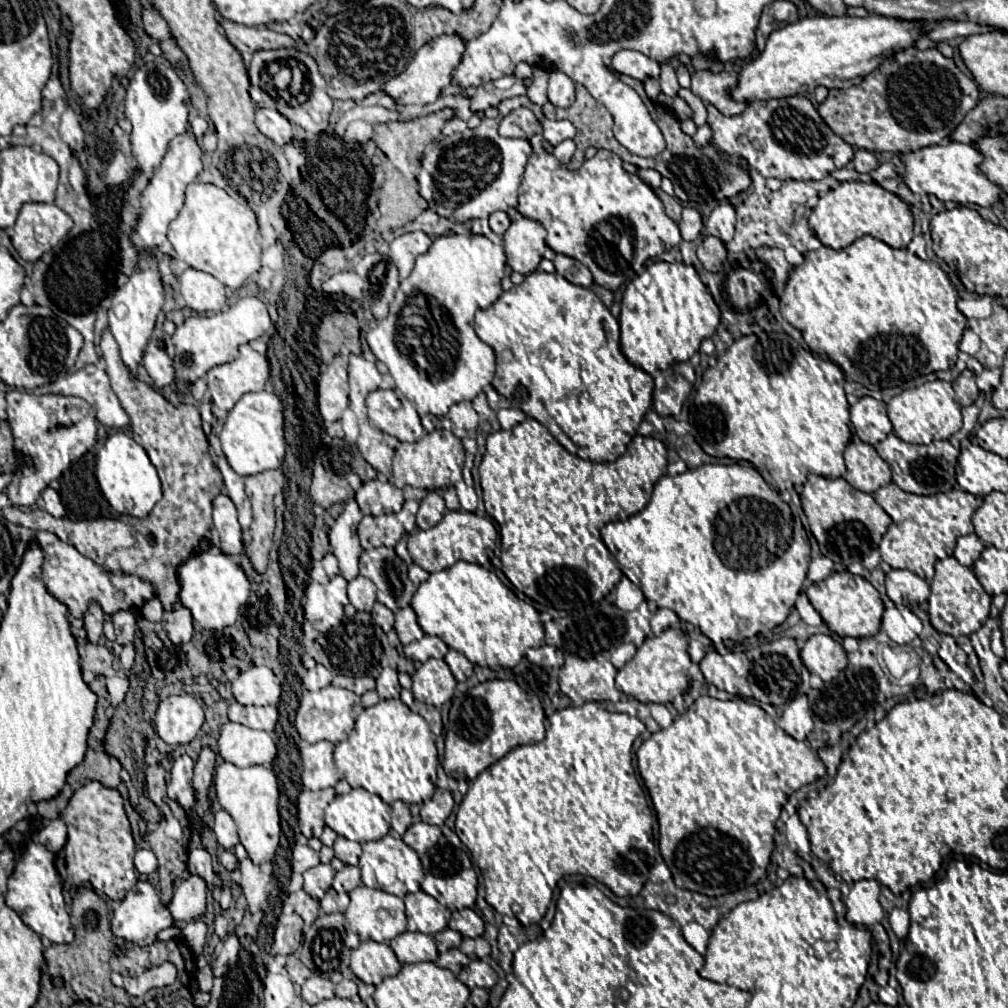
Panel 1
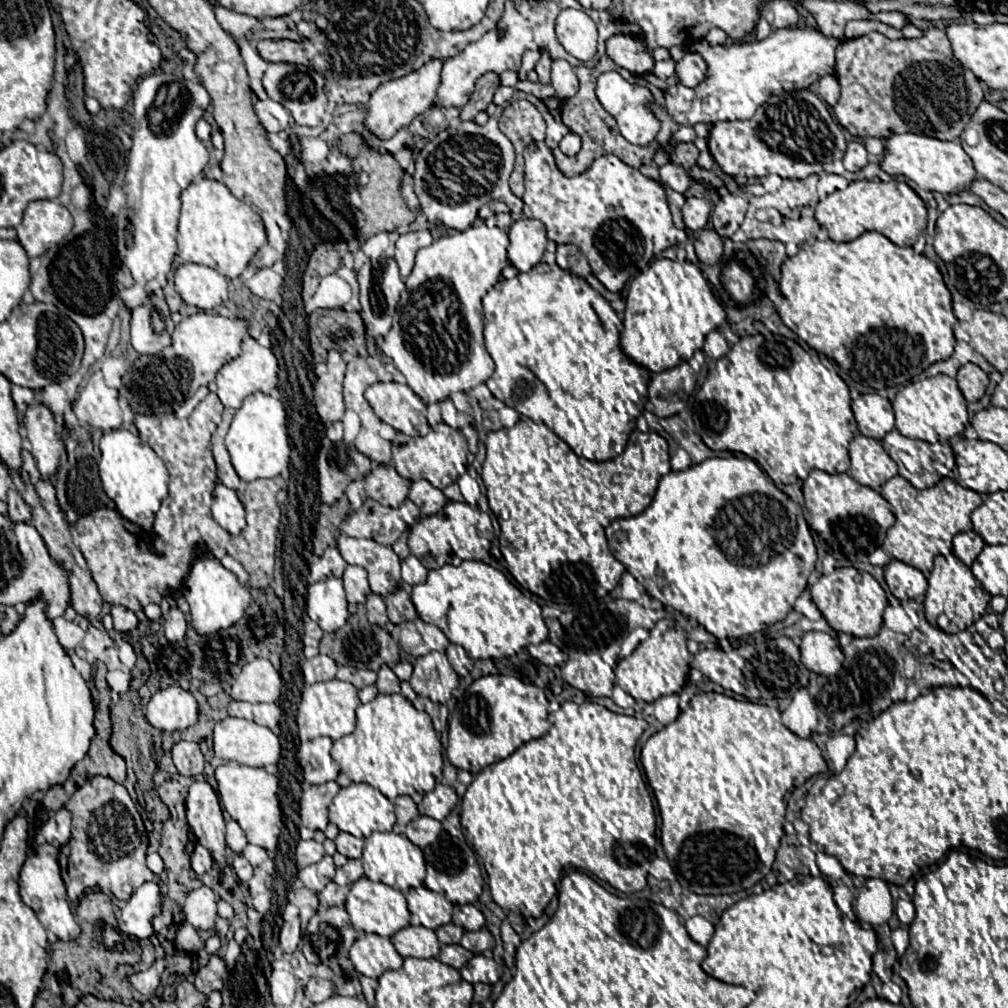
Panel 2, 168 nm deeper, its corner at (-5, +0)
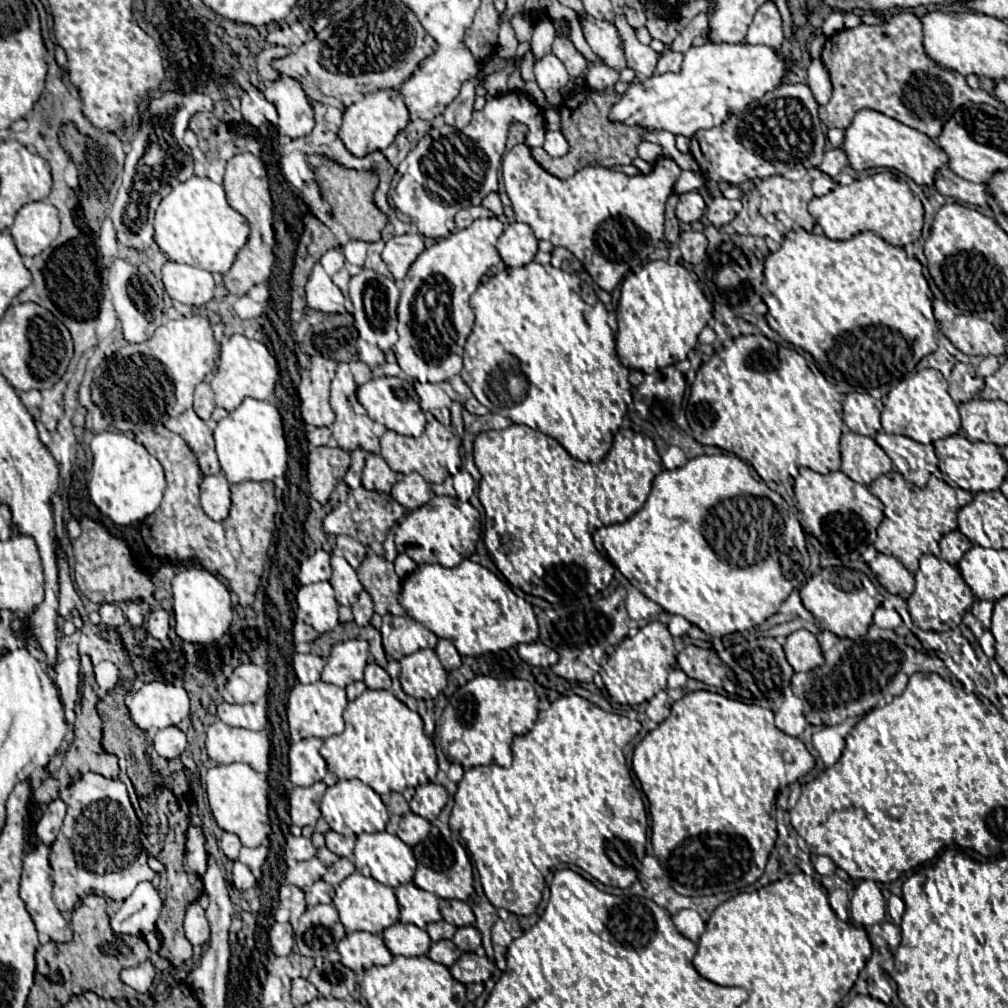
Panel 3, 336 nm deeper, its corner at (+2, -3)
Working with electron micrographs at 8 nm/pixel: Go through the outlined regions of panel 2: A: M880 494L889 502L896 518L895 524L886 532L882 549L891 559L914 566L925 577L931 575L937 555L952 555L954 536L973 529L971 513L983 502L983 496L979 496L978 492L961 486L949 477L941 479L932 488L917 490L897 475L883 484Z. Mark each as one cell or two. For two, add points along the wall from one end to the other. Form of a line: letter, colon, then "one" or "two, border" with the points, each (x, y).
A: one

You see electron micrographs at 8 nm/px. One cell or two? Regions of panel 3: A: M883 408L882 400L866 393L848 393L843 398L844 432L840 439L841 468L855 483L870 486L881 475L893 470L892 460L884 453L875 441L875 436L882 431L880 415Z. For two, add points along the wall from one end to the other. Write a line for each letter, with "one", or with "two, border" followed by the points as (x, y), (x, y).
A: two, border (845, 429), (860, 434), (874, 438)

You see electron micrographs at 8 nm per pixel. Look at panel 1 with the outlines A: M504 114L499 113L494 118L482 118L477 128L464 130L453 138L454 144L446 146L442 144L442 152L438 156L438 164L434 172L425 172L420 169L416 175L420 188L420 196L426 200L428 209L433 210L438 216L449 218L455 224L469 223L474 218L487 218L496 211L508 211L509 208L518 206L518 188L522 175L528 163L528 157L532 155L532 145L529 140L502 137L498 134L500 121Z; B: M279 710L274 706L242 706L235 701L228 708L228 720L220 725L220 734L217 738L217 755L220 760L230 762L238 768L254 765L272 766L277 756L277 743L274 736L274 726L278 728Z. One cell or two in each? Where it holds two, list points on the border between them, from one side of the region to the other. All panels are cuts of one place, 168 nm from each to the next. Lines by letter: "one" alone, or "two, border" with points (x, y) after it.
A: one
B: two, border (229, 721), (241, 723), (255, 729), (263, 729), (273, 734)

